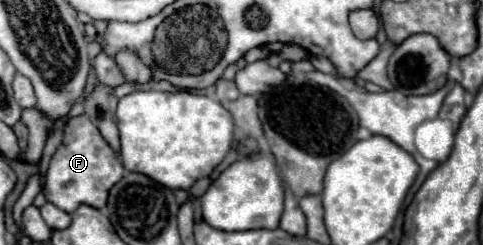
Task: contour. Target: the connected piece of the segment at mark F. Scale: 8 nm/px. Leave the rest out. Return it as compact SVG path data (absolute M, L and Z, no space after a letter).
M77 115L71 117L63 131L63 143L57 147L51 157L49 171L45 177L45 197L65 213L73 213L79 205L89 205L103 209L109 189L123 177L123 165L101 137L99 129L89 121L89 117Z

